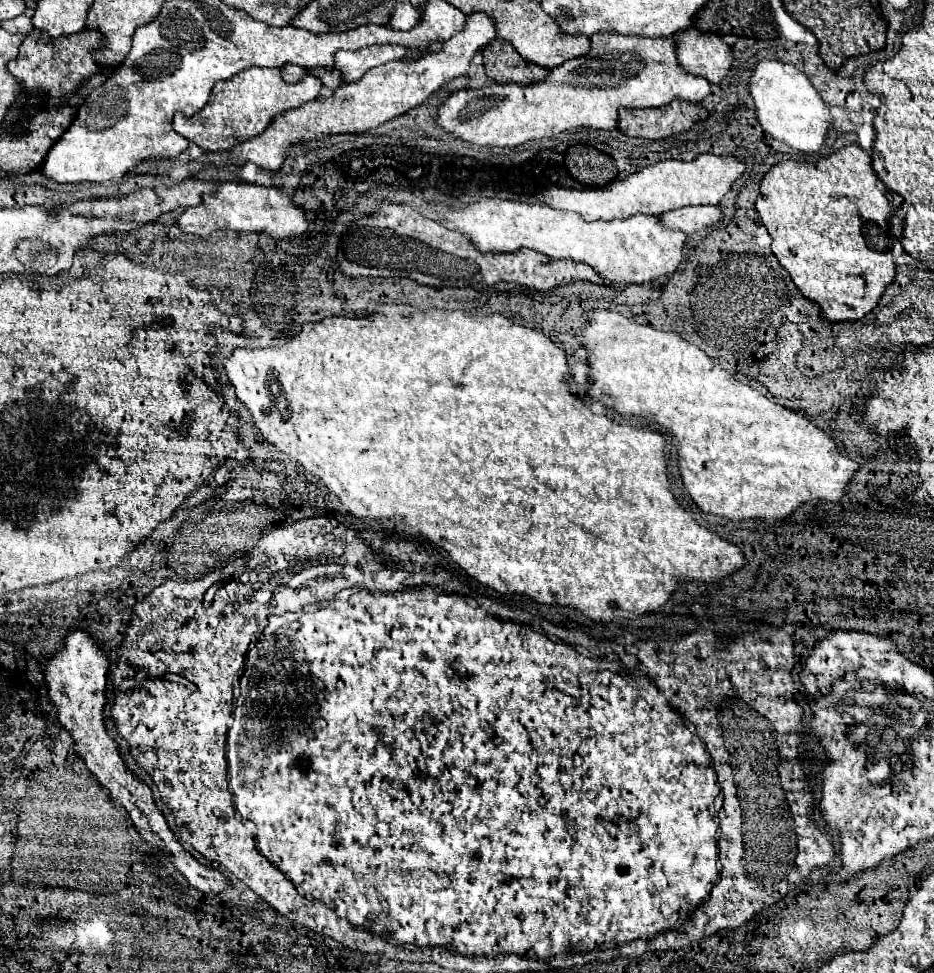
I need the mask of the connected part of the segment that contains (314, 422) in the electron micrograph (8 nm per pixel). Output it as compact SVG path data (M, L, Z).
M380 303L374 313L364 317L326 317L322 321L304 323L302 331L282 347L238 347L222 361L222 365L234 383L238 399L252 413L258 435L262 435L270 447L278 447L286 459L298 461L298 467L314 471L314 475L334 491L334 517L342 525L354 531L392 529L402 537L410 537L410 533L424 535L446 549L470 577L498 593L524 593L538 603L570 605L594 621L610 623L612 619L622 617L622 609L632 615L660 611L676 589L676 583L682 579L718 581L744 565L742 551L736 545L720 539L706 527L700 527L676 503L666 477L664 437L592 413L568 391L564 351L540 331L518 325L506 315L494 313L474 317L466 311L416 309L404 303Z

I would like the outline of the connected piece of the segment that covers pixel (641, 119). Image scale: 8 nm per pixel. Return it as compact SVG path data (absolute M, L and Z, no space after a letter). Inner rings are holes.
M676 99L674 103L658 109L622 109L620 131L630 137L662 139L686 131L706 117L708 113L700 105Z

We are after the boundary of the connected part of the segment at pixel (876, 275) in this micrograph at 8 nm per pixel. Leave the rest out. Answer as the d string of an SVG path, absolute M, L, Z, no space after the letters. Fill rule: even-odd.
M846 145L842 149L838 149L834 155L828 155L826 159L820 159L816 163L802 163L802 161L778 161L776 165L770 167L770 171L764 175L762 183L760 183L760 195L756 199L756 211L762 219L762 225L768 229L770 237L772 237L772 253L776 255L776 259L780 261L780 265L790 273L794 285L800 289L800 293L816 303L820 303L822 313L828 321L858 321L862 319L868 311L872 311L880 299L880 295L884 293L884 287L894 279L894 257L890 253L890 231L888 231L888 217L894 213L896 207L900 207L902 197L898 193L894 193L892 189L888 189L878 175L872 169L872 159L870 155L860 147L860 145Z

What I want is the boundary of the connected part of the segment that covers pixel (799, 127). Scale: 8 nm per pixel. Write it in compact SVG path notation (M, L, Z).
M762 59L752 71L752 77L748 81L748 93L754 99L756 119L768 135L804 153L820 149L830 129L832 115L828 111L828 105L822 101L822 97L816 93L816 89L802 71L784 61Z

